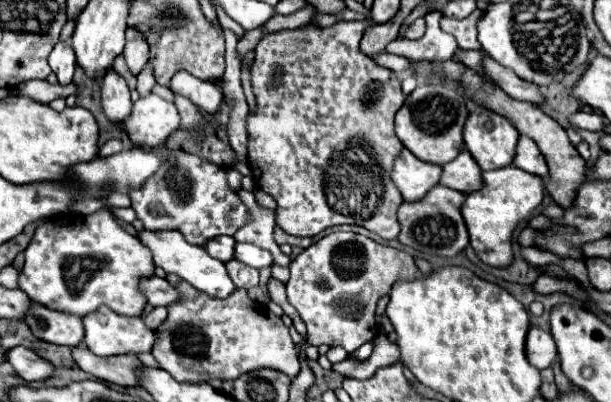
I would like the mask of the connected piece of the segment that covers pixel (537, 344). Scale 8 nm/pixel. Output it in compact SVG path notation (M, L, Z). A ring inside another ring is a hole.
M533 326L529 330L529 336L527 336L527 358L529 358L529 362L535 368L543 370L543 368L551 366L555 356L557 356L557 348L555 348L551 334L547 330Z

